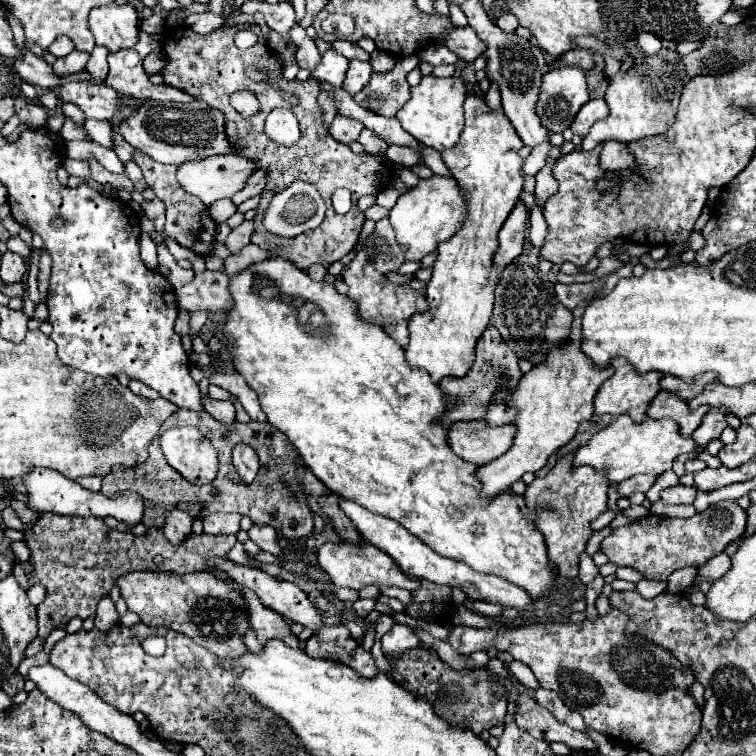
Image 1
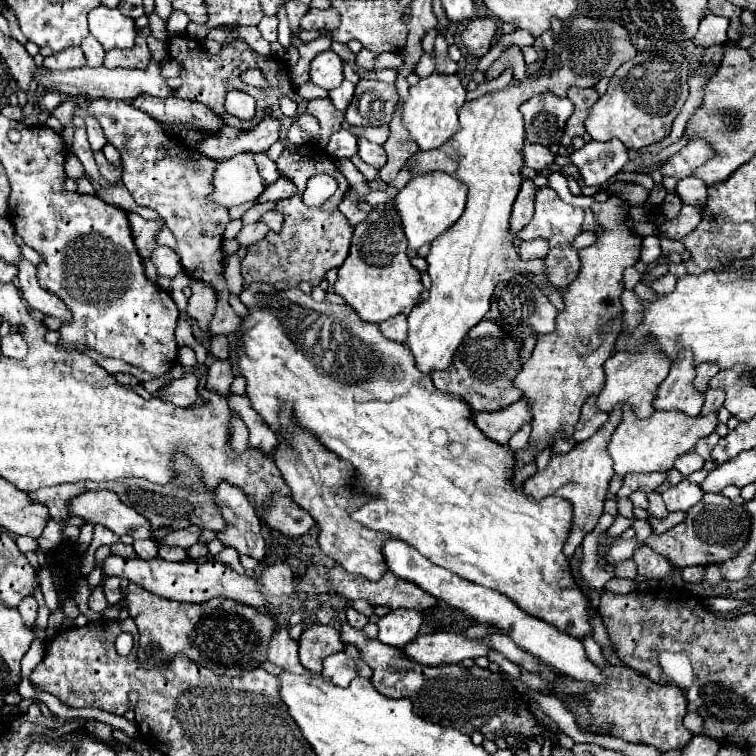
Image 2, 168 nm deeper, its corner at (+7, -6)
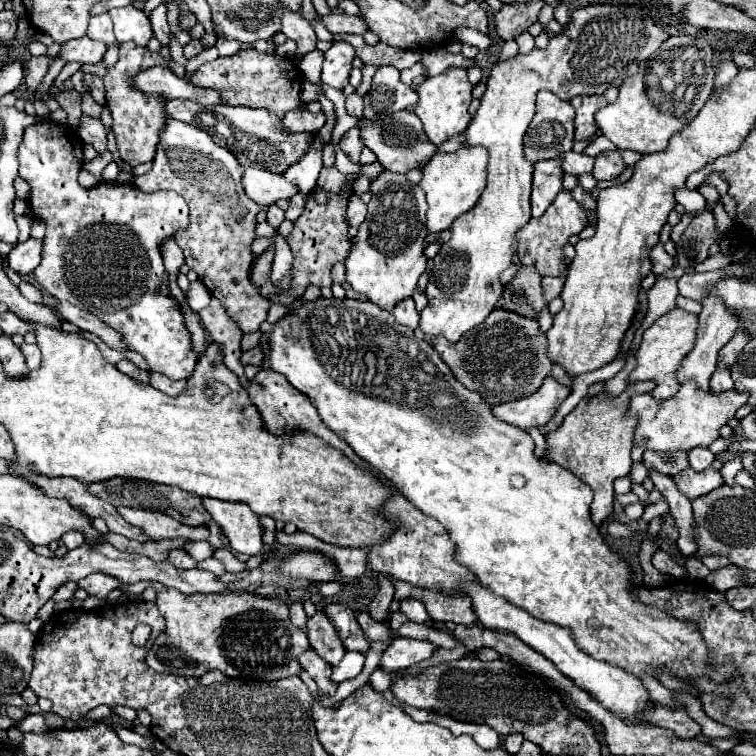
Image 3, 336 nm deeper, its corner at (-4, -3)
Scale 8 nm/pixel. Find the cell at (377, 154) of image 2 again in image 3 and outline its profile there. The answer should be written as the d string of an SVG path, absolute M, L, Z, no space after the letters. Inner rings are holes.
M405 111L405 115L387 115L375 121L369 121L361 127L361 141L367 145L379 159L379 163L395 173L407 173L419 165L425 165L437 151L423 129L423 123L417 119L415 113Z

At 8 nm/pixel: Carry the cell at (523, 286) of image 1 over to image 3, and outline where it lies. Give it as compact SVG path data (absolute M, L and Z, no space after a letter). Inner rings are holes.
M523 267L521 271L517 271L513 281L505 285L501 307L525 317L537 317L543 305L545 301L539 273L533 267Z

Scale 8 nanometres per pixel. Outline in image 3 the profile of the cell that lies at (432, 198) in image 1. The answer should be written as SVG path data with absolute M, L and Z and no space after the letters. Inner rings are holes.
M461 147L453 153L435 153L431 161L423 167L421 187L427 193L427 229L429 233L445 231L453 221L469 211L485 189L487 179L487 149L485 147Z

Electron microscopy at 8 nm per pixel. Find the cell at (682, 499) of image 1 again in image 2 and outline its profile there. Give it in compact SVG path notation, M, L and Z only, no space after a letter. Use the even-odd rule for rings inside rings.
M688 480L678 482L676 486L670 486L668 490L662 492L662 498L666 502L668 512L678 512L678 510L690 510L696 502L700 502L700 498L704 496L704 492L700 490L698 484L690 484Z

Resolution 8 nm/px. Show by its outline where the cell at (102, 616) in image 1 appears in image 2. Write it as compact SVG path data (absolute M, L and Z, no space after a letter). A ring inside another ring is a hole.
M98 586L98 588L92 590L90 600L88 600L88 606L90 606L90 610L94 610L94 612L102 612L102 610L108 608L108 602L106 602L106 596L104 596L104 592L102 592L102 586Z

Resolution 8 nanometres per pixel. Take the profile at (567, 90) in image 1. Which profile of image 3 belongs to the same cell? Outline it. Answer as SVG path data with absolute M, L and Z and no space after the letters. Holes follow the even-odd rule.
M539 91L537 93L537 111L535 111L533 121L529 123L529 129L527 129L525 141L523 141L525 159L531 163L537 163L543 159L555 159L555 157L571 151L571 147L573 147L573 119L575 119L575 109L567 101L561 101L551 91Z

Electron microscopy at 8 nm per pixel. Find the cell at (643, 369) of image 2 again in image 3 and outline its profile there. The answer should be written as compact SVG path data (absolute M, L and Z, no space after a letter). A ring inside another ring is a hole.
M673 309L667 315L659 317L649 329L643 333L643 341L637 351L637 367L629 375L629 381L639 381L639 379L653 379L657 387L653 389L653 397L663 401L669 399L679 391L679 381L677 381L677 369L681 361L687 357L687 353L695 347L695 331L699 327L697 315L687 313L683 309Z

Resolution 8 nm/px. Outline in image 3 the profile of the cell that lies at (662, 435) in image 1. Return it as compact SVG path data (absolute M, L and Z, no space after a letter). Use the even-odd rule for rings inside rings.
M693 379L681 383L681 389L665 401L653 399L651 393L633 395L631 413L639 415L633 443L643 449L665 451L665 453L675 453L677 449L691 451L693 447L709 447L719 437L719 429L729 419L735 417L737 409L743 407L747 399L749 399L747 391L741 391L741 393L735 389L721 391L721 393L701 391Z

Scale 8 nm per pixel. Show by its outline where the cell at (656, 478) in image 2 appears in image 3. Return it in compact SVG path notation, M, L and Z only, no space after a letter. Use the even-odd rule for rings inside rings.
M645 451L645 453L643 453L643 463L647 465L647 469L653 467L653 469L657 469L659 473L669 475L669 477L673 477L673 475L677 475L679 471L683 471L683 469L689 467L687 453L685 453L685 451L675 451L673 455L665 455L665 453L661 455L661 453L657 453L657 451Z

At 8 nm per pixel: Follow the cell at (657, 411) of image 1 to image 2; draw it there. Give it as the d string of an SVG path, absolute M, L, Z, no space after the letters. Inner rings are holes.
M684 358L680 366L672 366L668 378L658 388L658 394L654 398L654 408L656 410L678 410L690 418L696 418L702 410L704 396L692 390L694 374L696 372L692 366L692 358Z

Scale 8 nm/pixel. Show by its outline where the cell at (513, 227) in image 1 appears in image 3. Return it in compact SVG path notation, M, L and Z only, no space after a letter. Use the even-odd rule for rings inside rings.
M561 159L551 161L539 161L533 165L533 191L531 191L531 211L533 217L541 217L545 209L553 203L555 195L563 189L561 187Z

